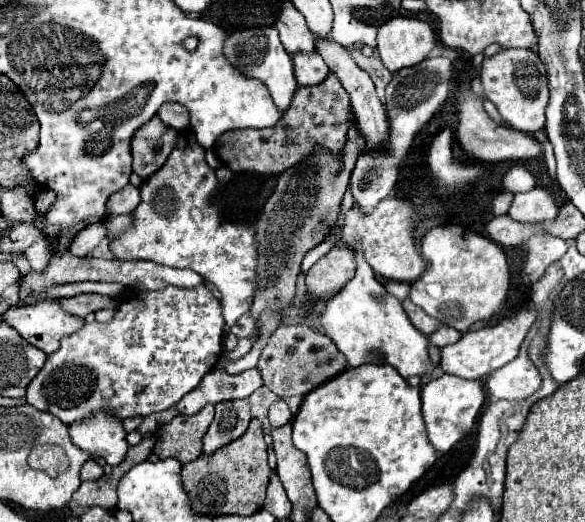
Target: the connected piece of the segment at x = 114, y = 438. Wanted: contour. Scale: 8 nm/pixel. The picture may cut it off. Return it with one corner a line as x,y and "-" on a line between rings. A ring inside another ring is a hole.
109,411
93,413
81,423
69,425
69,435
79,449
91,453
95,459
103,459
109,465
121,463
129,449
123,423

